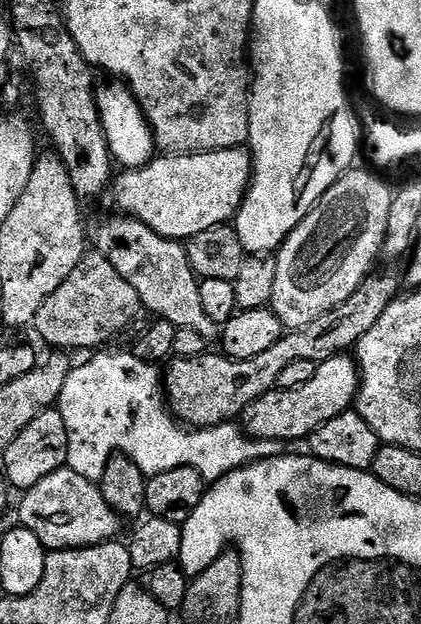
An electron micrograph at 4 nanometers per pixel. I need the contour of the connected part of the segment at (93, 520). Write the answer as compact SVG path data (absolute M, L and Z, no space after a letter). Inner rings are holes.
M68 468L52 472L52 476L44 476L44 480L40 480L40 484L25 491L21 498L22 503L18 506L17 521L21 525L27 526L32 532L36 532L36 536L40 536L47 551L75 550L81 546L95 546L119 537L118 522L120 523L120 516L104 500L104 496L99 490L99 483L89 482L87 478Z

